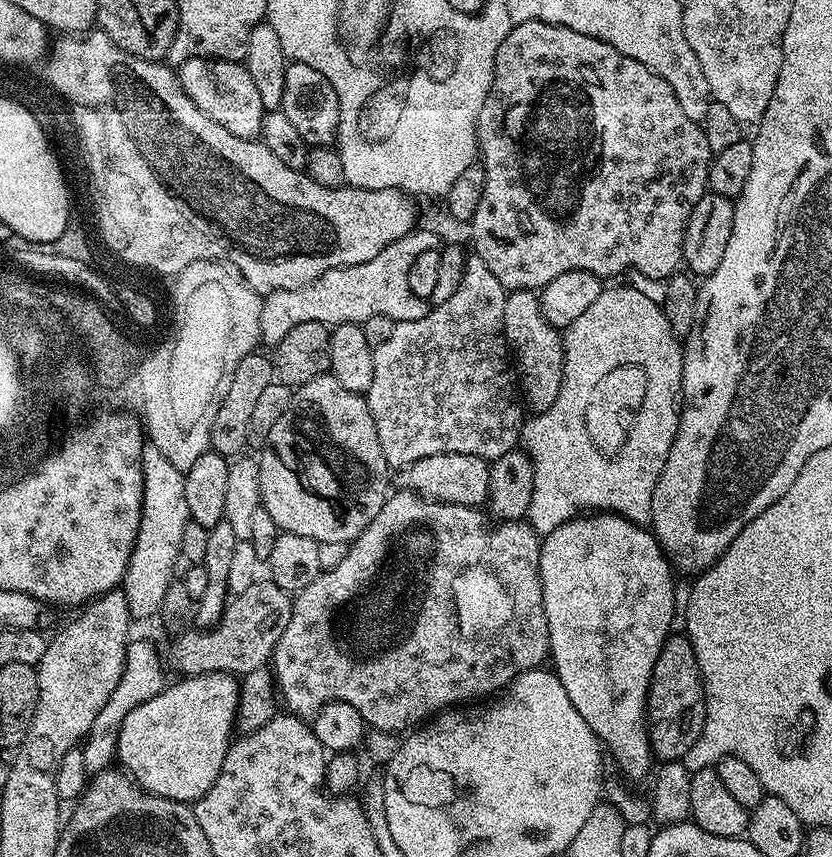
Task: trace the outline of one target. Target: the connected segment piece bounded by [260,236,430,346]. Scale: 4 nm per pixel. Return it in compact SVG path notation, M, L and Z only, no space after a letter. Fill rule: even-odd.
M408 236L390 242L370 262L362 262L345 268L326 270L314 282L294 290L269 292L263 297L264 305L260 315L260 339L268 346L275 346L298 322L322 322L329 326L337 324L363 325L370 318L385 316L397 322L414 322L430 311L429 301L418 298L406 282L410 252Z

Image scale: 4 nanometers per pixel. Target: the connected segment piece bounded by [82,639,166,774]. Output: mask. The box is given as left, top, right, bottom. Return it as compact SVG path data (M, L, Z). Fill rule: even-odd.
M133 639L129 643L122 678L118 682L114 694L110 694L110 702L106 702L106 706L102 706L102 710L98 710L98 718L94 718L94 726L90 726L88 735L82 741L86 770L90 774L102 772L113 763L118 746L118 734L122 730L122 722L126 718L126 714L130 714L130 710L134 710L134 706L142 706L142 702L157 696L166 686L163 667L165 668L165 665L162 663L161 653L160 656L156 653L156 648L150 641Z

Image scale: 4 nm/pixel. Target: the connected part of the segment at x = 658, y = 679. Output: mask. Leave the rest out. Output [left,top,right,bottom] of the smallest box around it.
[648,635,706,761]

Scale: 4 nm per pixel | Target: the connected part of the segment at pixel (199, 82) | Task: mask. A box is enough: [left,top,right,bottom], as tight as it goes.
[178,58,266,140]

